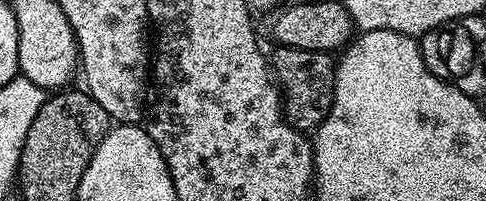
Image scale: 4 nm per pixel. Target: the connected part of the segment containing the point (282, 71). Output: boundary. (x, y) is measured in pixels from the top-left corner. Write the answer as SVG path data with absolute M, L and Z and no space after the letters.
M296 47L274 48L275 56L269 62L273 68L275 82L281 92L285 118L292 127L304 133L314 132L325 121L335 100L336 60L325 51L310 51Z

